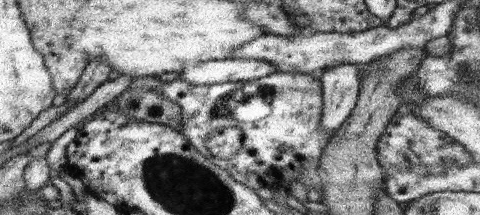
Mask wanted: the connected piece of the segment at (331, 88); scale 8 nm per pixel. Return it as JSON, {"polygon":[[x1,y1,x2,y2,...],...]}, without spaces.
{"polygon":[[354,64,324,68,319,76,323,94,320,126,333,134,352,114,360,92,360,78]]}

